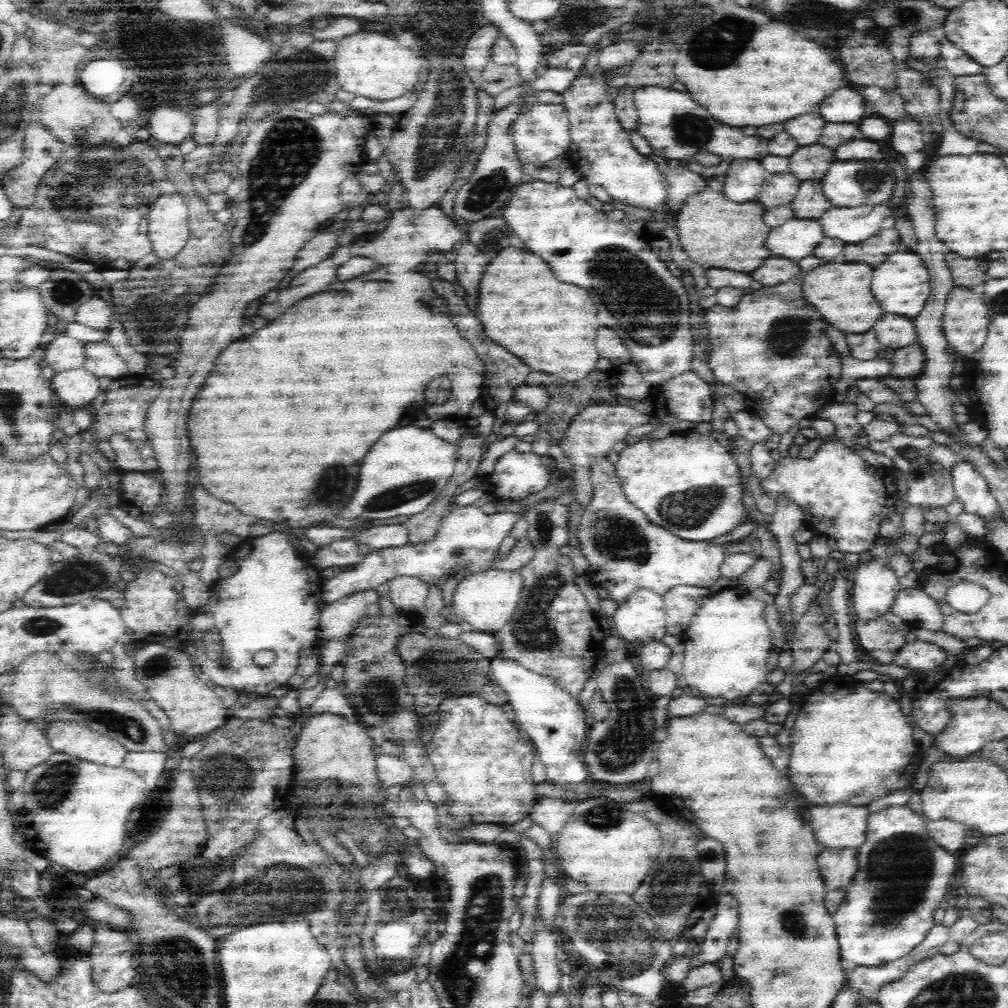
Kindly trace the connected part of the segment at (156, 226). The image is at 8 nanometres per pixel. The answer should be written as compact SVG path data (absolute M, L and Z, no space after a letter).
M160 195L148 208L148 238L161 262L172 260L186 246L190 236L187 205L182 195Z

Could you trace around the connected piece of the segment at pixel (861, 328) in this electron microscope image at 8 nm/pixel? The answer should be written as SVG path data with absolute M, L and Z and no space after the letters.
M826 264L810 270L804 276L804 298L808 304L812 304L818 310L828 324L842 332L854 332L862 334L874 328L874 324L882 318L884 310L876 302L876 298L870 292L870 280L872 280L872 266L868 264Z

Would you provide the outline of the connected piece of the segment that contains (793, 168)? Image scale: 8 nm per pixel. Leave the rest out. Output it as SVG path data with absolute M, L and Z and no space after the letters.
M818 144L804 146L790 156L790 172L800 180L822 178L834 162L836 162L834 150Z

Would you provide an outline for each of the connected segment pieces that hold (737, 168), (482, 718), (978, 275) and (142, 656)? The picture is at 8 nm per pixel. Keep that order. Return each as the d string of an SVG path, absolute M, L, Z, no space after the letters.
M740 158L732 162L724 178L724 194L732 202L748 202L758 196L764 180L768 178L766 170L758 160Z
M457 696L443 700L436 711L439 721L434 726L432 740L424 744L424 750L431 758L438 780L446 792L446 800L450 802L448 812L454 822L461 826L474 824L512 825L528 817L532 806L537 803L538 796L532 779L532 764L536 761L535 746L518 728L506 718L499 706L492 706L478 696Z
M948 252L944 256L954 284L962 288L972 288L974 290L980 290L987 281L989 263L996 260L996 258L1000 258L998 252L988 254L984 260L982 258L978 258L978 260L974 260L974 258L960 258L954 252Z
M152 643L137 650L134 658L134 674L147 688L151 699L168 715L172 738L200 738L220 728L228 719L229 711L214 693L214 685L208 682L194 664L194 657L185 649Z

